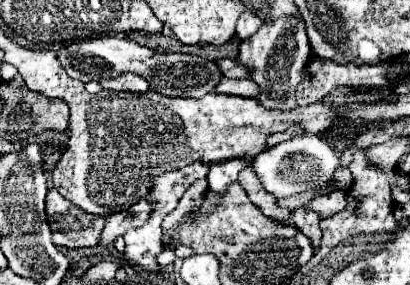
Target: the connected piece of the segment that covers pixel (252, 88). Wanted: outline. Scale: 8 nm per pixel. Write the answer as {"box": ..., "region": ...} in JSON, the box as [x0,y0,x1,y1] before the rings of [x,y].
{"box":[215,78,259,98],"region":[[[221,78],[221,82],[215,86],[215,92],[219,92],[219,94],[229,94],[229,96],[255,98],[255,94],[259,94],[259,88],[257,88],[255,84],[251,84],[249,78],[245,78],[245,80]]]}

